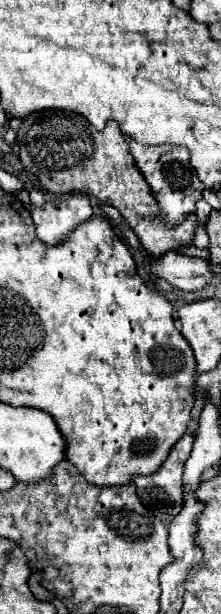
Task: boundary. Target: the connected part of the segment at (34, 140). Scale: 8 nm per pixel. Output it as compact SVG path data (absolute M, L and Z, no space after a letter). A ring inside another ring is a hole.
M33 111L23 119L17 131L17 145L25 169L33 173L49 193L87 193L119 209L149 255L159 257L167 251L177 251L181 245L193 245L195 229L199 229L195 215L187 217L179 227L167 227L163 221L153 219L157 213L155 197L137 171L127 139L113 119L107 121L103 131L97 131L83 115L73 111Z

